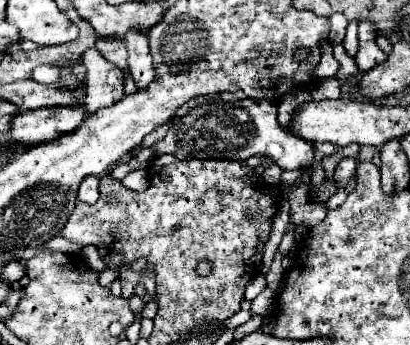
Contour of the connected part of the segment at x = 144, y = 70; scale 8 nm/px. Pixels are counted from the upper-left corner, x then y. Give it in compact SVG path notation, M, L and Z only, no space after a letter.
M128 30L124 36L128 48L128 70L138 88L146 88L154 80L152 56L148 50L148 36L142 30Z

